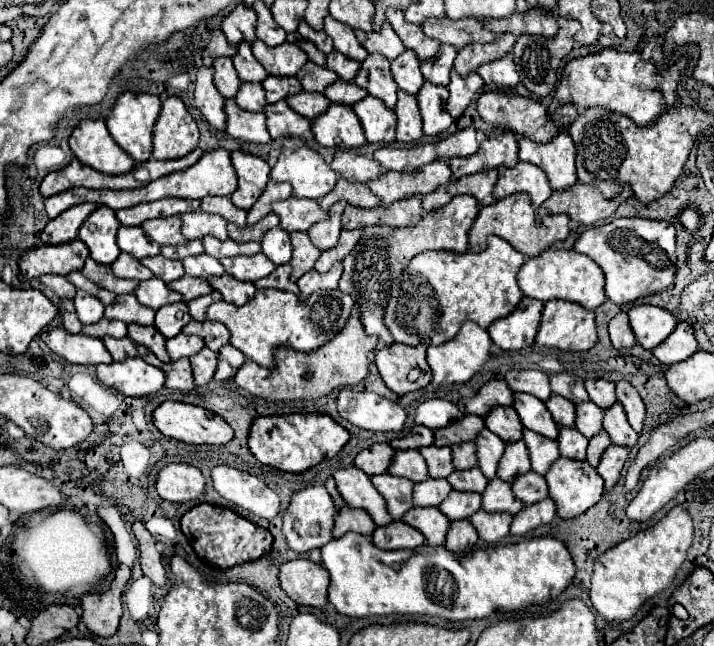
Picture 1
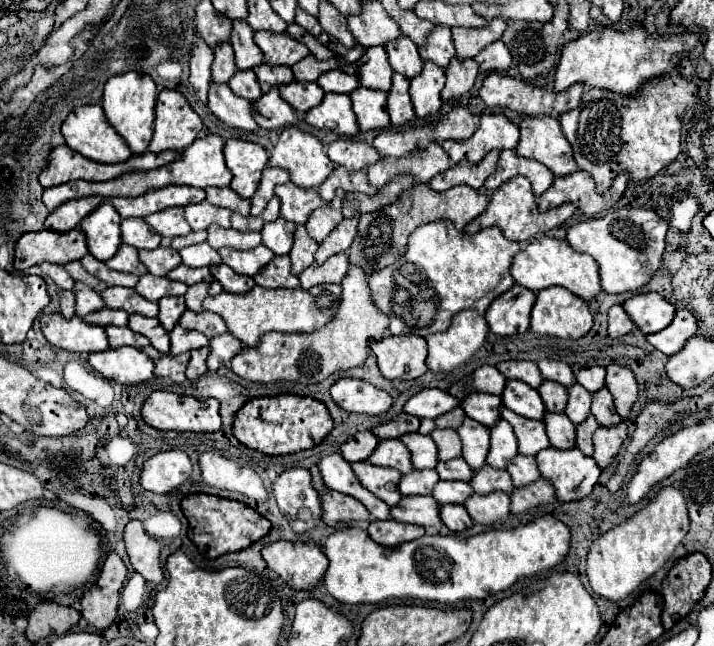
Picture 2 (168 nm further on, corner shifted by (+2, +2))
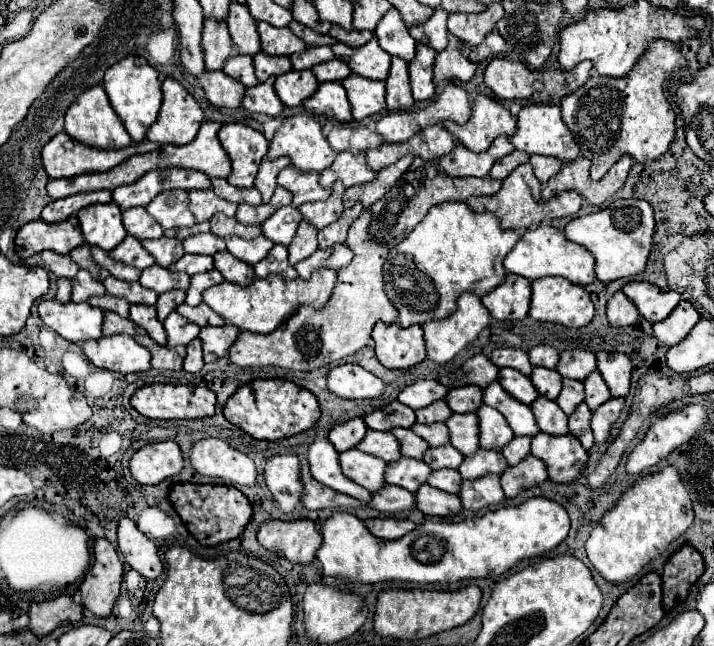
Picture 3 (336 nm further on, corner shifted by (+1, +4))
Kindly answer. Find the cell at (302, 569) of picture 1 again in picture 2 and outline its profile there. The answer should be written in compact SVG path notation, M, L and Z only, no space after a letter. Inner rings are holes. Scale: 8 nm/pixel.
M276 541L262 549L262 557L268 567L278 573L292 589L310 591L314 589L328 569L328 559L314 543L288 543Z

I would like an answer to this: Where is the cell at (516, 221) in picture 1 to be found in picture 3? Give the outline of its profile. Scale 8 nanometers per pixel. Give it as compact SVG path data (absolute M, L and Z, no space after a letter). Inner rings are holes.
M529 163L519 165L505 181L499 193L485 197L485 209L489 213L493 213L499 221L503 229L527 229L531 225L539 225L545 219L555 219L555 217L567 217L567 215L575 215L581 207L583 197L577 191L563 191L559 193L559 197L553 197L549 201L543 201L539 195L539 179L533 175L533 169Z

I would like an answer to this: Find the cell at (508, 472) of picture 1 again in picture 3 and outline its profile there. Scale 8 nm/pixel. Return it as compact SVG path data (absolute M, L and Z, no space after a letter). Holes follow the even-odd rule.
M481 405L477 409L477 417L479 417L479 445L485 449L501 451L503 445L507 445L507 441L511 441L513 437L505 417L497 409L491 409L489 405Z

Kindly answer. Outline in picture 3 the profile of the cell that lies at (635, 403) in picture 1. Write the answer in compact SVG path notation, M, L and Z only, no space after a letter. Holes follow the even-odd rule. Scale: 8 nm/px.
M597 351L597 371L603 375L613 397L627 397L631 383L631 361L625 353Z

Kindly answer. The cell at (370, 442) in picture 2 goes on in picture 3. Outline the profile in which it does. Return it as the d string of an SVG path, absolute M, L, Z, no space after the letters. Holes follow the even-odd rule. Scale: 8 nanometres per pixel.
M355 417L355 419L349 419L349 421L341 423L341 425L335 425L329 431L329 441L341 453L341 451L347 451L347 449L357 447L357 443L365 437L365 433L367 433L365 421L359 419L359 417Z

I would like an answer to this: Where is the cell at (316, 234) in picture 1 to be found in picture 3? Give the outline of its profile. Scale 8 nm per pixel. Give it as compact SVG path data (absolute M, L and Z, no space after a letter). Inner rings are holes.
M341 181L333 183L333 193L327 201L315 201L315 203L303 203L299 207L301 215L317 229L323 229L327 225L331 225L333 221L339 219L339 213L343 211L343 203L341 197L345 193L345 185Z

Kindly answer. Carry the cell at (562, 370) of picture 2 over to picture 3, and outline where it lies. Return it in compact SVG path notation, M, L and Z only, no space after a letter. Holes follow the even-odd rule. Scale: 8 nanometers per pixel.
M537 345L537 347L529 349L529 361L535 367L555 369L555 363L559 361L559 351L549 345Z

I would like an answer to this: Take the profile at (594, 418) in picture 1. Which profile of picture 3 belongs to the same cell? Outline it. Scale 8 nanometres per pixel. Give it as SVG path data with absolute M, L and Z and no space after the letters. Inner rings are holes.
M563 379L563 389L555 401L567 415L571 415L575 407L583 401L583 383L575 379Z

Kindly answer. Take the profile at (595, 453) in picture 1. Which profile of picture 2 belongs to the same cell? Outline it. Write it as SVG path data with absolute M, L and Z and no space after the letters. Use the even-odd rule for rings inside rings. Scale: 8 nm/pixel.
M590 415L588 419L586 419L586 423L582 423L582 427L578 427L578 431L576 431L576 435L578 435L578 449L586 455L586 457L590 457L592 453L594 453L594 447L592 447L592 435L594 435L594 431L598 429L600 425L598 425L598 421L594 419L594 415Z

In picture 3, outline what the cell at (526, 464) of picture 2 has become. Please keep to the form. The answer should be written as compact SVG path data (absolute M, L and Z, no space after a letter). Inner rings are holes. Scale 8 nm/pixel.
M513 437L505 447L503 447L503 455L507 459L509 465L517 465L519 461L523 461L523 457L529 455L529 445L531 445L531 437Z

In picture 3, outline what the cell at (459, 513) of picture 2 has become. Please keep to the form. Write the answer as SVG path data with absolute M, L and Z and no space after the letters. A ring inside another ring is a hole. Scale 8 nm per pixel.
M427 483L421 485L419 491L415 493L415 507L425 515L435 517L453 517L461 513L461 501L457 495L439 491Z

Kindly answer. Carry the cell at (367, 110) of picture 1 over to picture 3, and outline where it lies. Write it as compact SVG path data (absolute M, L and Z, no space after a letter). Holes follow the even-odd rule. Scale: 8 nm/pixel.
M351 73L343 79L343 85L349 95L353 119L361 121L363 117L385 111L385 83L361 77Z

